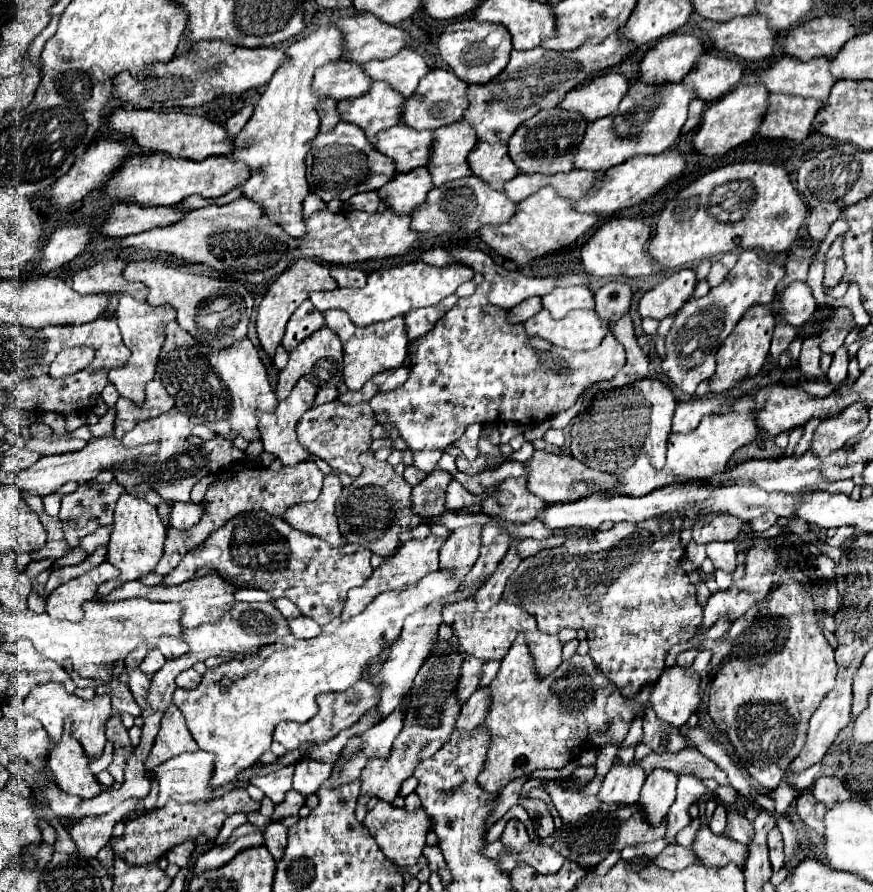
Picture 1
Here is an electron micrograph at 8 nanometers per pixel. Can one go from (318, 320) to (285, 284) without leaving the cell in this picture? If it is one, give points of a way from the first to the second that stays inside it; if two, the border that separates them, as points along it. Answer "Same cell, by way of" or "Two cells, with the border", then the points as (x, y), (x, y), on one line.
Two cells, with the border (281, 344), (290, 317), (292, 317), (294, 311), (304, 301), (309, 300)

